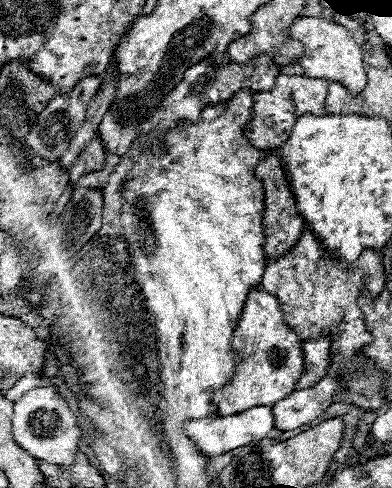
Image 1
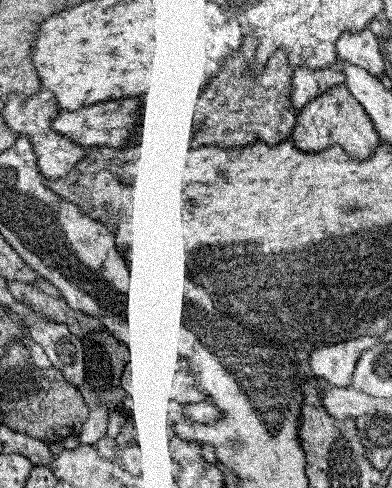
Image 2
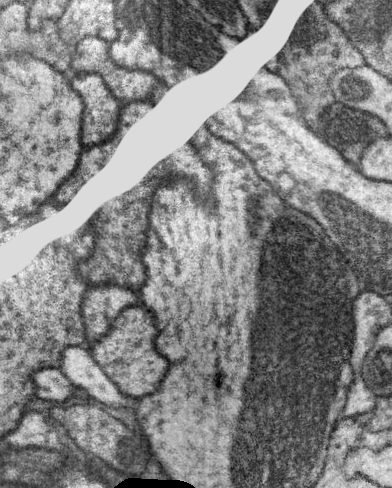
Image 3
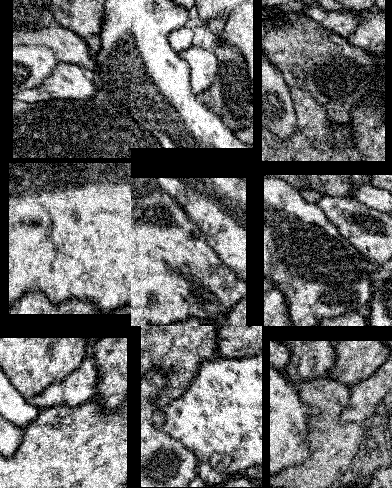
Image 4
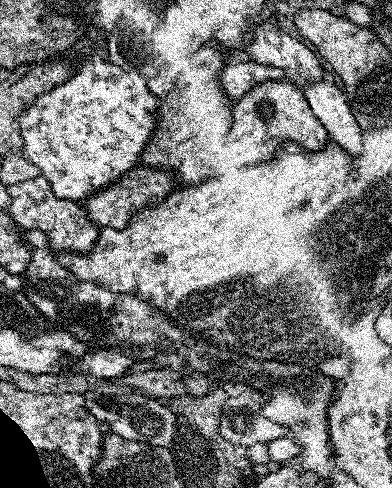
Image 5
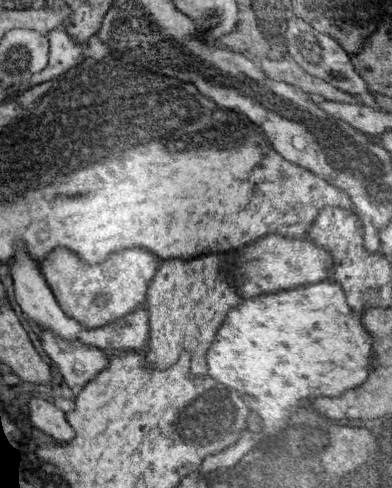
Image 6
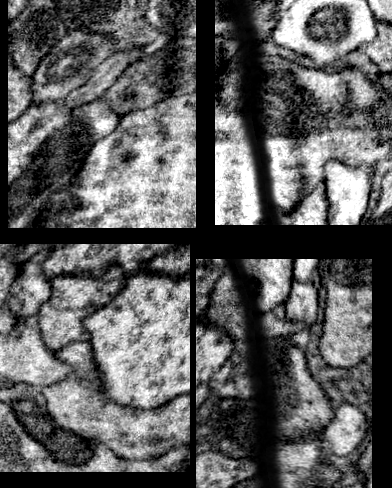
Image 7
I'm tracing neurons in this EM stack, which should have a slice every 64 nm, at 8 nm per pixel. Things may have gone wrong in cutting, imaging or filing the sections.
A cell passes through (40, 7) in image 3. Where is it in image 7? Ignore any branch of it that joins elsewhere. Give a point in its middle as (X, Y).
(18, 357)

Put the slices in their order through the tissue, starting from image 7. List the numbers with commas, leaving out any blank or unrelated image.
7, 1, 5, 6, 2, 4, 3

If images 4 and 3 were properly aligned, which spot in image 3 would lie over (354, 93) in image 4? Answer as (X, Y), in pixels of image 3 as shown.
(355, 6)

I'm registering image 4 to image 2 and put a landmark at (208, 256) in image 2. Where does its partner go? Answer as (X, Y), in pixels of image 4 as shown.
(163, 218)

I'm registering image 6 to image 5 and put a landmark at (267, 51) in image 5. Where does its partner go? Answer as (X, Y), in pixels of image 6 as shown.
(87, 353)

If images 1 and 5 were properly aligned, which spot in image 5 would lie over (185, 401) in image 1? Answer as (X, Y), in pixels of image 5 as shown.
(335, 191)

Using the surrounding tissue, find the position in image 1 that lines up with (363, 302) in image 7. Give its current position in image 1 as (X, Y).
(284, 475)

